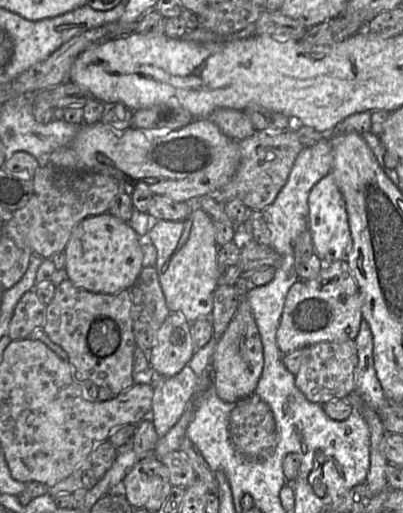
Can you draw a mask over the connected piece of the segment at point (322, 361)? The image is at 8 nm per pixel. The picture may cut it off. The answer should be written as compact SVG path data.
M355 340L323 341L308 347L308 355L295 374L295 385L313 403L325 404L339 400L355 390L354 371L358 364Z

